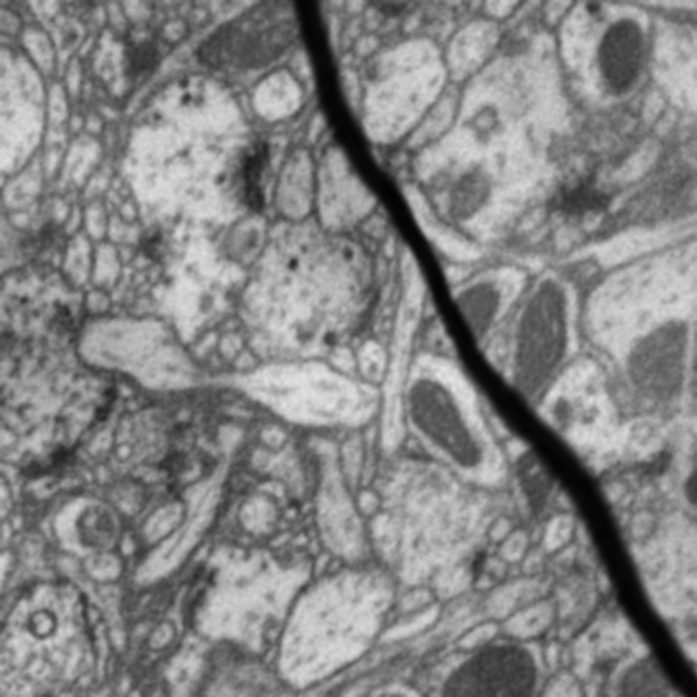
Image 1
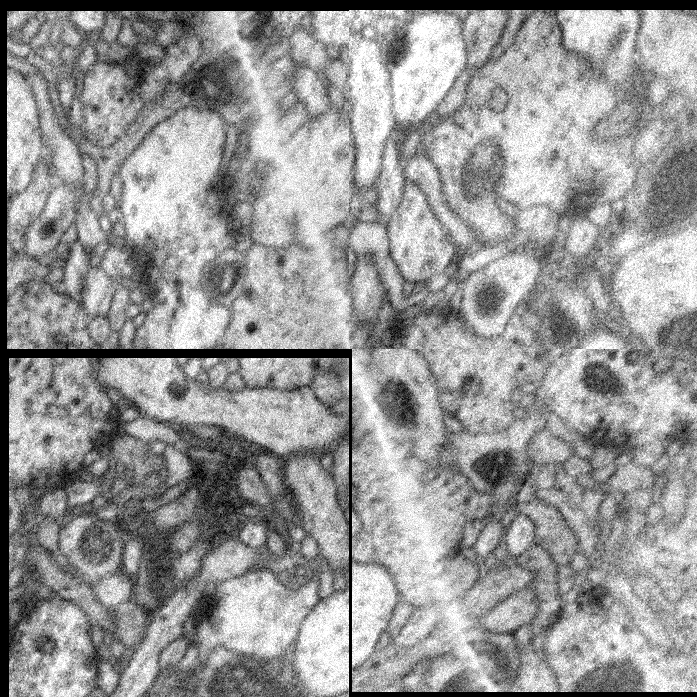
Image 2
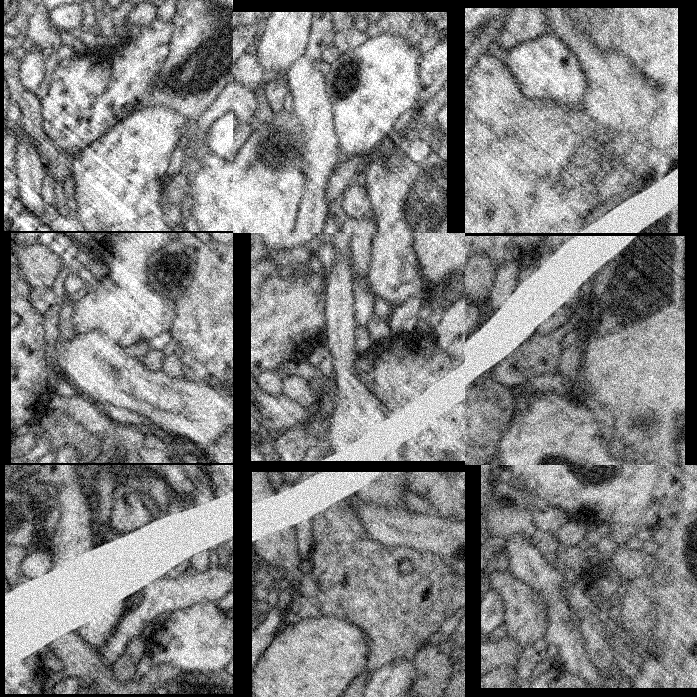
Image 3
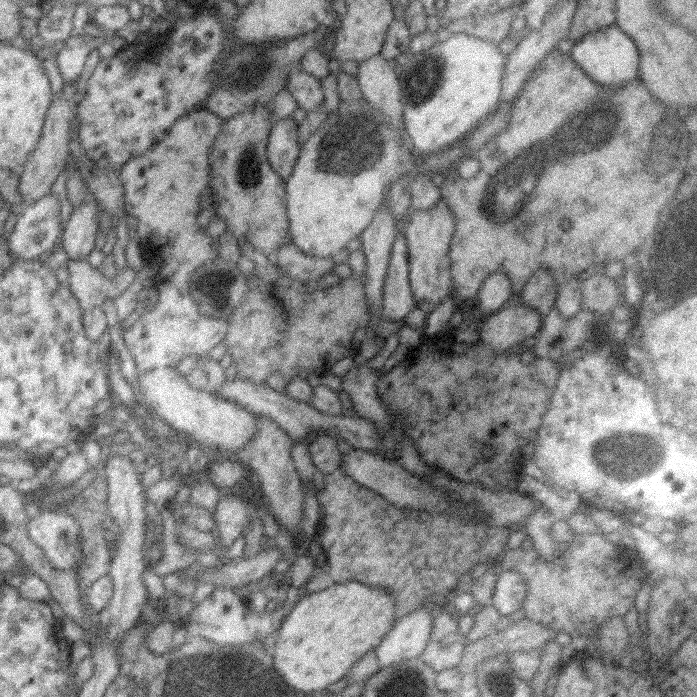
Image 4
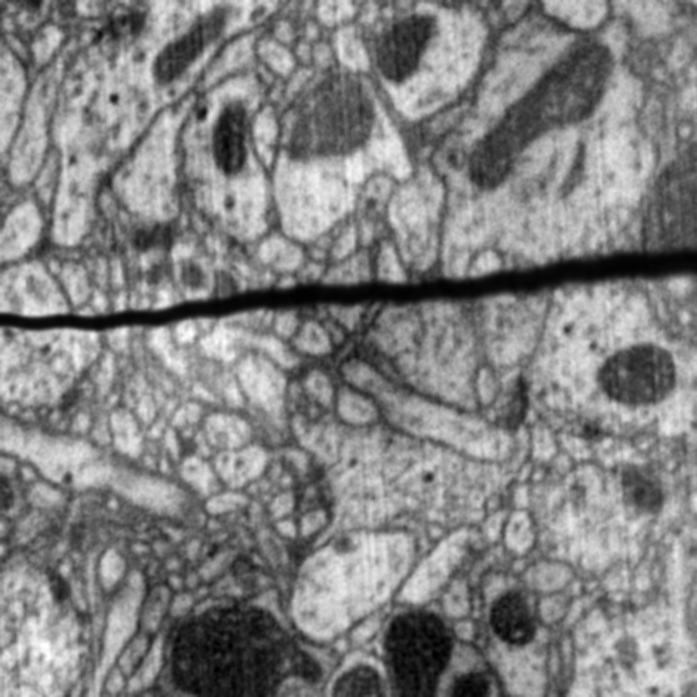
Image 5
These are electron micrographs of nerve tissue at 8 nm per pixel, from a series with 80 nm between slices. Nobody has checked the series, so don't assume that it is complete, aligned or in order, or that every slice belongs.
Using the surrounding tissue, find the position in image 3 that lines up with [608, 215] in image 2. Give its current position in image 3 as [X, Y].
[578, 296]

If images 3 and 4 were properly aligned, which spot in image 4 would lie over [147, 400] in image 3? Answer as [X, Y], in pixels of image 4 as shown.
[197, 418]

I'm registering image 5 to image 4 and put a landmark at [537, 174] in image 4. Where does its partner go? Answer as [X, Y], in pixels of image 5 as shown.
[521, 145]

